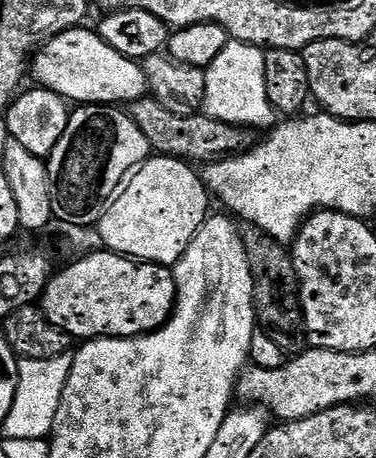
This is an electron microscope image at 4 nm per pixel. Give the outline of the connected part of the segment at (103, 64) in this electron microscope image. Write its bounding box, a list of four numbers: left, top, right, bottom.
[30,26,149,106]

